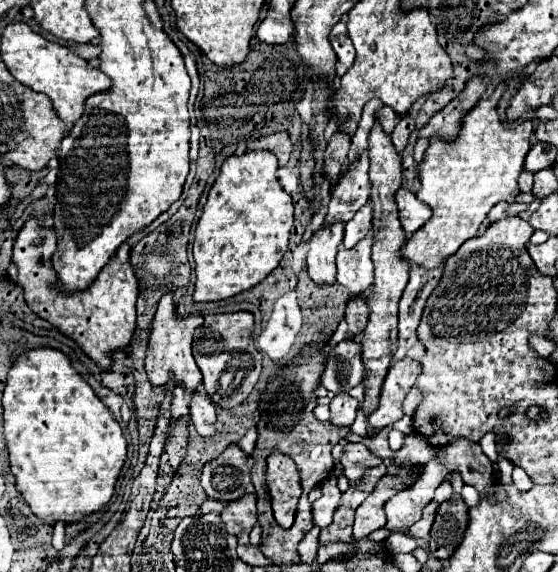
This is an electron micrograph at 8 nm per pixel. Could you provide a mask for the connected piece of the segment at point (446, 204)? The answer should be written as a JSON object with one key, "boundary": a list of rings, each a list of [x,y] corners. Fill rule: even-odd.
{"boundary":[[[499,83],[495,87],[495,91],[487,97],[481,99],[463,119],[461,119],[461,129],[459,129],[459,137],[455,137],[453,141],[443,141],[441,137],[431,137],[431,145],[425,153],[425,161],[419,167],[419,181],[421,181],[421,189],[417,191],[417,197],[427,203],[433,209],[433,217],[419,229],[413,233],[413,237],[405,243],[403,247],[403,257],[409,259],[415,265],[433,269],[437,265],[441,265],[449,255],[453,255],[467,239],[477,235],[479,225],[483,223],[483,219],[487,217],[487,213],[499,203],[499,201],[507,201],[513,203],[515,195],[519,193],[517,187],[517,179],[523,171],[523,161],[527,151],[531,149],[531,135],[533,135],[533,125],[531,123],[523,123],[517,127],[505,127],[499,121],[497,115],[497,103],[501,99],[501,95],[507,91],[507,83]]]}

